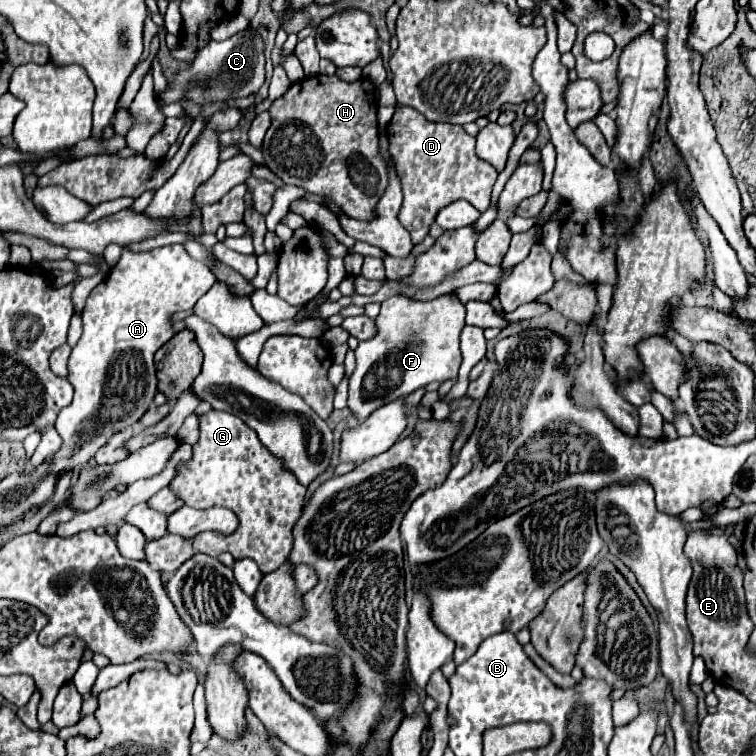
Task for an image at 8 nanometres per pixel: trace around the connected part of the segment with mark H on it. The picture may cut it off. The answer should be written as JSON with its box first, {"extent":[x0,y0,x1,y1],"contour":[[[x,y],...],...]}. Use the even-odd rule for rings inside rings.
{"extent":[263,77,389,219],"contour":[[[307,77],[301,83],[289,87],[289,91],[273,101],[269,109],[273,123],[263,139],[265,165],[287,185],[297,185],[315,195],[331,197],[349,217],[373,219],[373,207],[389,185],[389,165],[379,151],[377,135],[377,101],[375,85],[365,79],[347,83],[337,77]]]}

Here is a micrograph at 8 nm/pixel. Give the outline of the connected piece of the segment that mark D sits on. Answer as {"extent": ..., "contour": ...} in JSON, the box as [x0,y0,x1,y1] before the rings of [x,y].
{"extent":[387,107,497,243],"contour":[[[405,107],[403,111],[395,111],[387,127],[387,139],[403,189],[399,221],[411,233],[413,243],[421,243],[429,233],[429,227],[435,223],[437,211],[457,199],[469,201],[479,211],[489,207],[497,171],[477,157],[475,139],[469,137],[461,125],[431,123],[415,109]]]}

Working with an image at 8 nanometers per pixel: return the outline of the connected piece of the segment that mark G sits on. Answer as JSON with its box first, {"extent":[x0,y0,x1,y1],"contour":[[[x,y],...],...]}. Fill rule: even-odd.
{"extent":[169,411,307,575],"contour":[[[207,411],[199,417],[199,431],[201,437],[193,445],[193,459],[187,467],[181,467],[169,487],[189,507],[231,509],[239,519],[239,527],[231,535],[219,531],[199,533],[193,539],[195,551],[211,557],[229,551],[235,561],[249,557],[259,565],[263,575],[279,569],[293,547],[293,527],[301,517],[307,489],[283,469],[281,461],[265,449],[257,433],[239,417],[223,411]]]}

